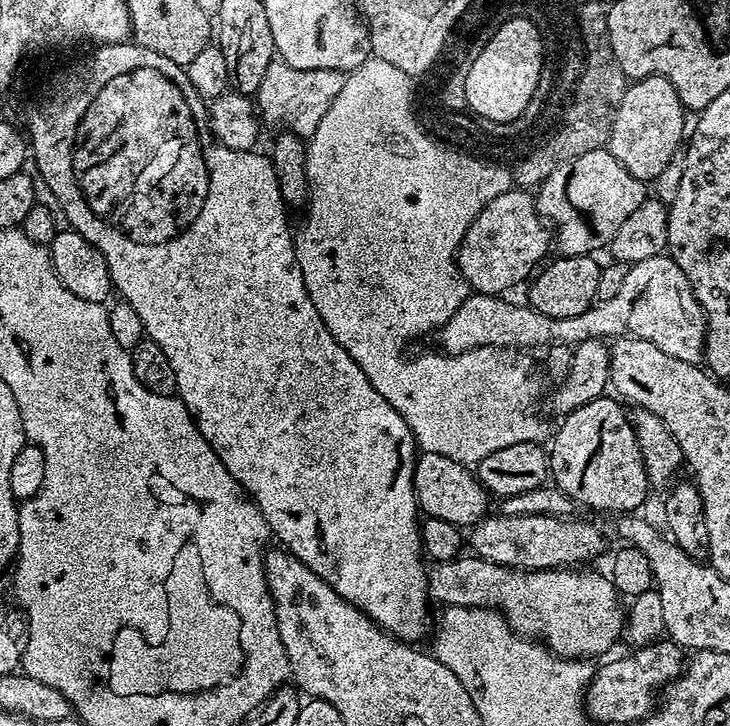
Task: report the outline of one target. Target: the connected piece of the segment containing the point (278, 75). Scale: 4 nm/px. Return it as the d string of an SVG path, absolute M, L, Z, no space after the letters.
M273 62L262 78L262 86L254 93L255 107L263 123L286 126L287 131L301 138L311 138L318 122L326 118L326 110L334 106L334 98L342 91L345 73L338 70L298 70L283 62Z

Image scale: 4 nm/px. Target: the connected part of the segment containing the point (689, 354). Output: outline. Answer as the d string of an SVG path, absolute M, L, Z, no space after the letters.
M660 253L629 267L622 287L613 298L600 300L574 318L556 319L535 311L531 306L508 302L505 297L471 293L462 306L438 330L439 347L449 355L481 347L511 347L528 350L530 346L563 344L577 346L592 338L632 335L653 342L658 350L700 364L704 357L708 322L697 296L682 268L671 255Z

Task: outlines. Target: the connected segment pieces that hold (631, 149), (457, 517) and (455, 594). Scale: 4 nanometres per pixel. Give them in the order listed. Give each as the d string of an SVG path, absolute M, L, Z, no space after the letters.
M648 76L645 80L629 83L624 97L621 98L621 102L613 114L612 129L606 147L609 152L614 154L614 158L618 158L618 162L622 162L622 166L626 166L626 170L630 170L630 174L634 174L634 178L654 182L658 178L658 174L662 174L662 170L666 170L670 158L674 158L674 154L681 151L682 141L686 136L684 115L686 115L686 109L680 103L674 86L670 86L670 82L666 78Z
M420 452L414 470L416 503L429 517L445 519L459 526L471 526L489 515L489 493L480 485L471 467L454 462L442 454Z
M464 554L452 561L433 563L428 568L428 593L433 601L441 600L444 606L493 609L508 621L513 632L542 642L549 652L557 656L600 658L621 639L626 628L626 612L624 608L620 609L621 597L607 575L584 571L588 570L573 570L565 566L529 572L523 568L507 568L486 562L475 554Z

